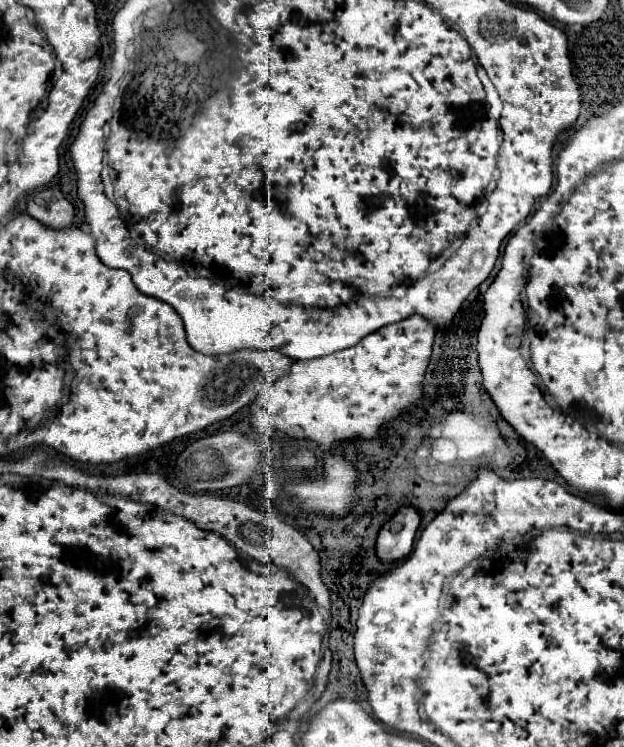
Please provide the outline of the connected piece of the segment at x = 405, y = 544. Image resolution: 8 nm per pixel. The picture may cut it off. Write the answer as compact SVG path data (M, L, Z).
M411 506L401 508L379 532L377 538L377 558L383 564L391 564L397 560L403 560L411 548L413 538L419 526L419 512Z

